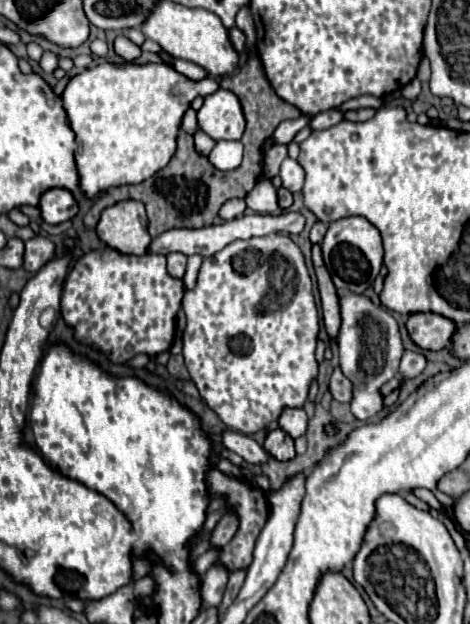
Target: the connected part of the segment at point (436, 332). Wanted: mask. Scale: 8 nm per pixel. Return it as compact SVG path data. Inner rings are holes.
M414 313L406 321L406 329L412 341L430 351L440 351L450 347L450 335L454 335L454 323L442 315L434 313Z

